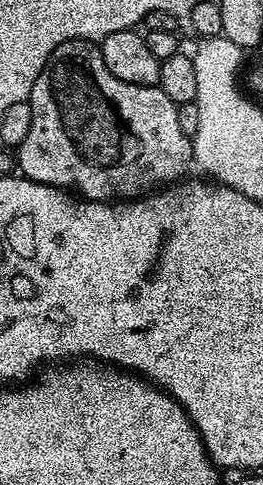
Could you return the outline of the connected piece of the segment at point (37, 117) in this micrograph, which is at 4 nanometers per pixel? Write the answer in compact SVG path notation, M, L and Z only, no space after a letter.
M75 38L69 42L58 44L38 80L34 80L32 85L32 119L30 120L30 132L26 140L18 147L18 170L25 178L32 182L41 182L47 186L59 186L61 190L75 192L79 197L94 202L110 202L113 200L135 200L157 188L167 187L177 180L185 177L184 169L187 168L188 162L193 161L192 156L192 139L188 138L182 132L181 126L178 125L178 106L166 92L160 90L159 85L143 86L142 84L126 84L126 80L118 80L110 68L106 68L106 60L102 60L102 52L99 45L94 42L87 42L85 38Z

